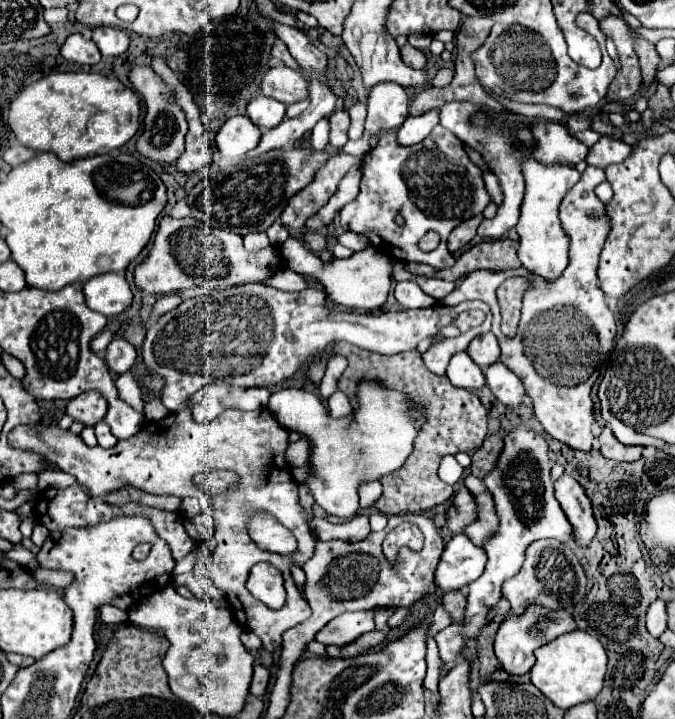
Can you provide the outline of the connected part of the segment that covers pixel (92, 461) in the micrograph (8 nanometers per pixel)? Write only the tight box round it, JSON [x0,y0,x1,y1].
[10,406,316,652]

